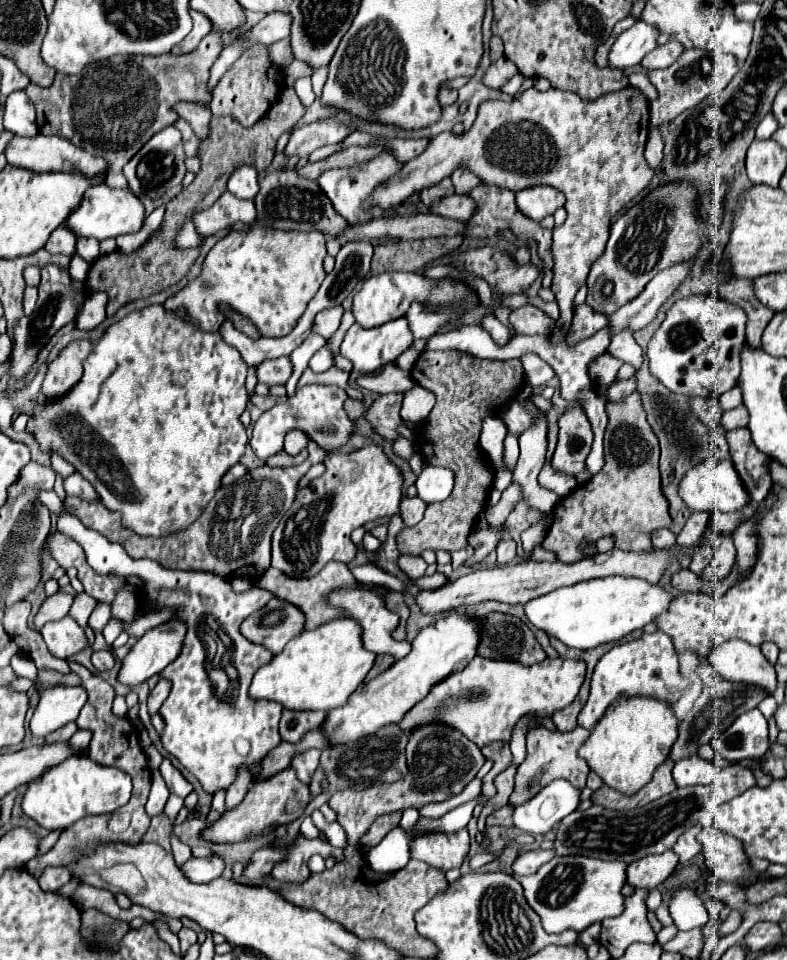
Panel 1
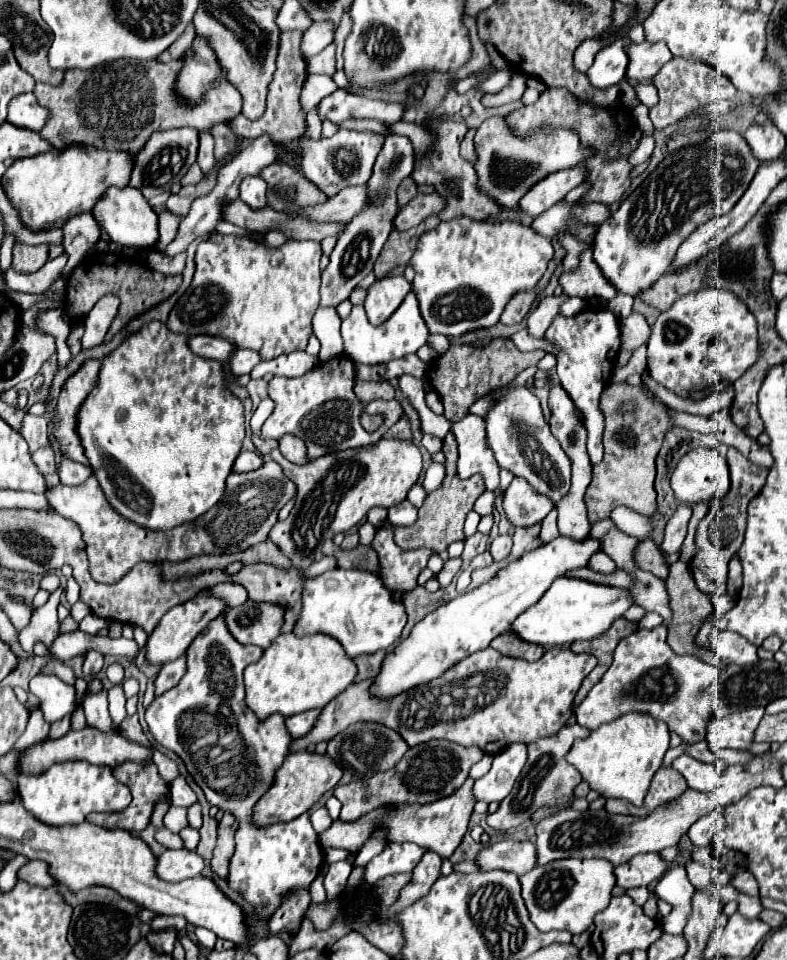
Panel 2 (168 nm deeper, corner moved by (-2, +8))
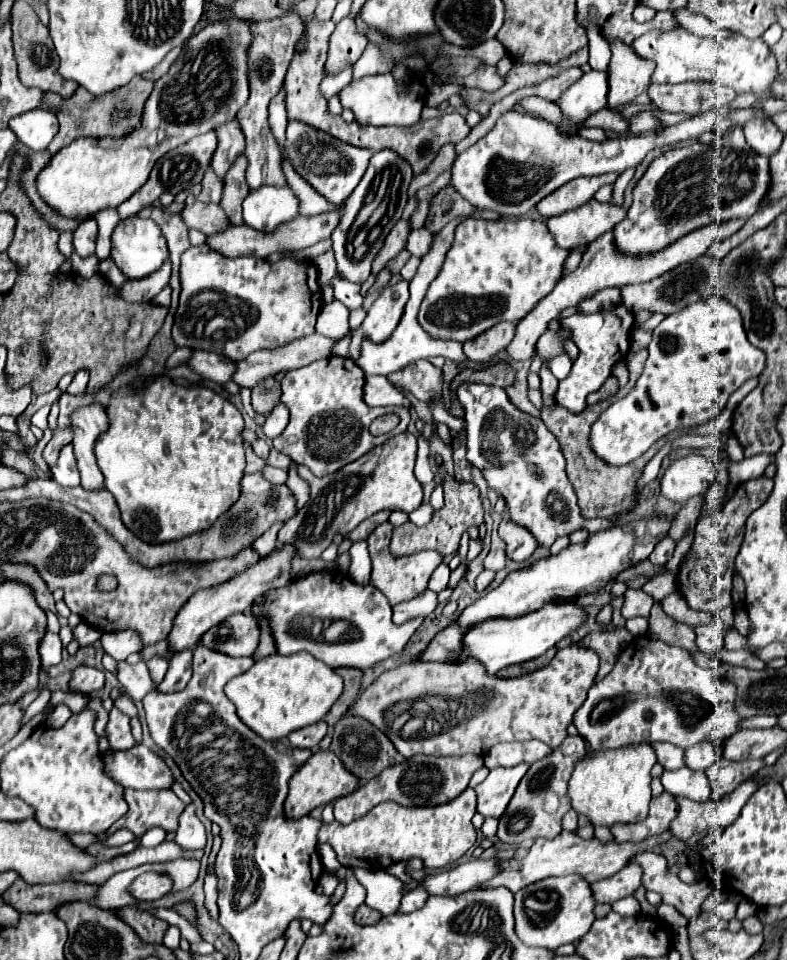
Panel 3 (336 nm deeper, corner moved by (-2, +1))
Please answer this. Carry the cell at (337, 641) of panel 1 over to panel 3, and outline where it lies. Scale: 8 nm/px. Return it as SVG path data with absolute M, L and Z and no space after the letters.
M303 651L291 657L273 653L255 661L249 671L233 677L225 685L225 693L235 703L237 715L247 727L267 741L277 741L291 731L321 721L343 693L343 677Z

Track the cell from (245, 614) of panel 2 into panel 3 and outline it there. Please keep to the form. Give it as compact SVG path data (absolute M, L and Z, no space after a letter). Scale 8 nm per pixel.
M235 613L217 627L209 629L201 643L233 657L251 657L255 647L259 647L259 635L259 623L251 613Z

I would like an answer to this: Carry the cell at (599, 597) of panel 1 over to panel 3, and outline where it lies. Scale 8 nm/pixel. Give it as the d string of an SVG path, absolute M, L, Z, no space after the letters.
M575 601L571 603L547 603L547 607L541 607L535 613L517 617L517 619L491 619L487 623L475 625L465 635L465 651L461 655L451 657L451 661L463 661L467 657L475 657L487 667L487 673L495 675L499 669L523 663L535 657L541 657L547 649L559 645L567 637L571 637L573 631L577 631L587 621L587 611L579 607Z

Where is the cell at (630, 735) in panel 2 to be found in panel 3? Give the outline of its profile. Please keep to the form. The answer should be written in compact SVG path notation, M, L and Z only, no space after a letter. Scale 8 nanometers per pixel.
M635 743L621 749L591 751L589 757L575 763L569 779L569 797L579 815L587 815L593 825L643 821L651 801L651 767L657 763L655 749L649 743Z

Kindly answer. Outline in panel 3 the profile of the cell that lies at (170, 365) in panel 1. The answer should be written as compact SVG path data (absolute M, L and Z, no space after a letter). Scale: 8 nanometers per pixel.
M159 375L151 381L151 385L145 385L141 381L135 381L127 387L119 387L111 397L109 397L109 403L105 407L107 411L107 417L109 417L109 427L107 431L103 431L95 443L95 455L97 455L97 463L105 475L105 487L107 491L115 497L115 503L121 511L121 519L123 523L145 543L165 543L165 541L175 541L175 539L183 539L187 535L193 535L193 533L199 533L207 527L213 525L213 521L223 513L227 511L237 499L239 499L239 493L241 493L241 487L239 487L239 481L243 477L243 469L245 469L245 443L243 443L243 437L241 437L241 431L243 431L243 415L239 413L239 409L225 401L223 397L219 397L217 393L213 393L211 389L207 387L201 387L201 385L191 385L191 387L183 387L183 385L177 385L173 383L173 379L169 375Z

